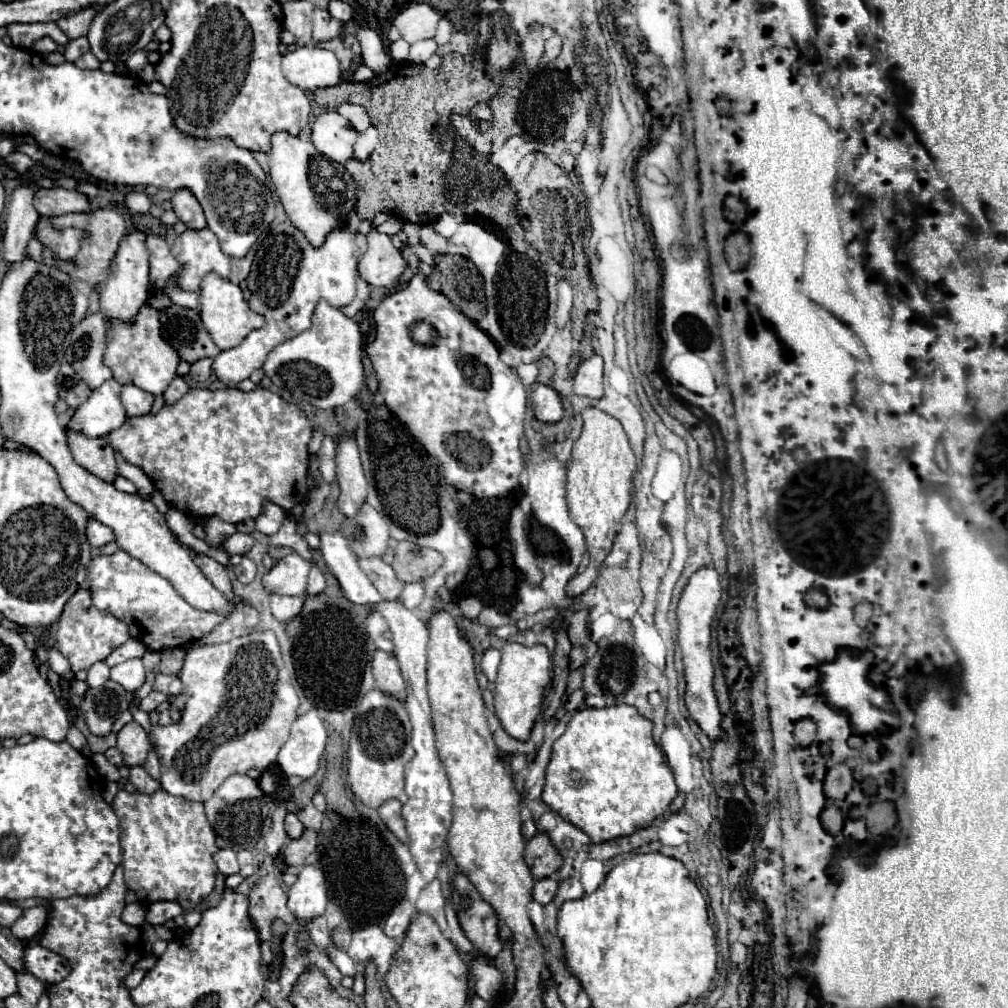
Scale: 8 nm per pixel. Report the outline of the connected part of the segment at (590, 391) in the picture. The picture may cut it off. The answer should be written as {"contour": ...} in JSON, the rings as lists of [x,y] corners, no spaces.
{"contour":[[[592,355],[582,361],[574,375],[574,393],[590,399],[600,399],[604,395],[604,379],[602,379],[604,361],[600,355]]]}

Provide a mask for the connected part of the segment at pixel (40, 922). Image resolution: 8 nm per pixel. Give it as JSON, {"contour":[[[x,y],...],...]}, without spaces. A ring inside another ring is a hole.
{"contour":[[[38,905],[38,907],[32,907],[32,909],[26,909],[22,913],[22,917],[12,925],[12,933],[18,937],[18,939],[32,939],[36,937],[44,925],[46,925],[46,907],[44,905]]]}

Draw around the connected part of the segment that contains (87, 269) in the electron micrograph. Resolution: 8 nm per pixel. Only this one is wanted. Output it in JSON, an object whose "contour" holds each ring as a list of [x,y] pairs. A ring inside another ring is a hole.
{"contour":[[[96,209],[96,211],[88,211],[88,213],[70,213],[70,215],[58,215],[58,217],[50,217],[48,219],[52,227],[64,231],[68,227],[80,229],[82,231],[82,239],[80,239],[80,253],[76,255],[76,259],[72,261],[64,261],[58,259],[58,255],[54,255],[54,251],[50,251],[50,247],[44,247],[42,251],[42,261],[46,265],[54,265],[60,271],[66,271],[70,277],[80,279],[84,283],[90,285],[90,289],[96,289],[100,283],[106,281],[106,275],[110,271],[110,265],[114,261],[116,249],[120,239],[126,235],[126,221],[120,213],[116,213],[114,209]]]}

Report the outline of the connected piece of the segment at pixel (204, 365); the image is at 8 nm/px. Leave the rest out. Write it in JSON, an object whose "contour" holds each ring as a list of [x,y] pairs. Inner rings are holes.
{"contour":[[[200,359],[200,361],[196,361],[192,365],[192,369],[190,369],[190,377],[194,381],[206,381],[206,379],[210,379],[210,375],[212,375],[212,363],[214,363],[214,359]]]}

